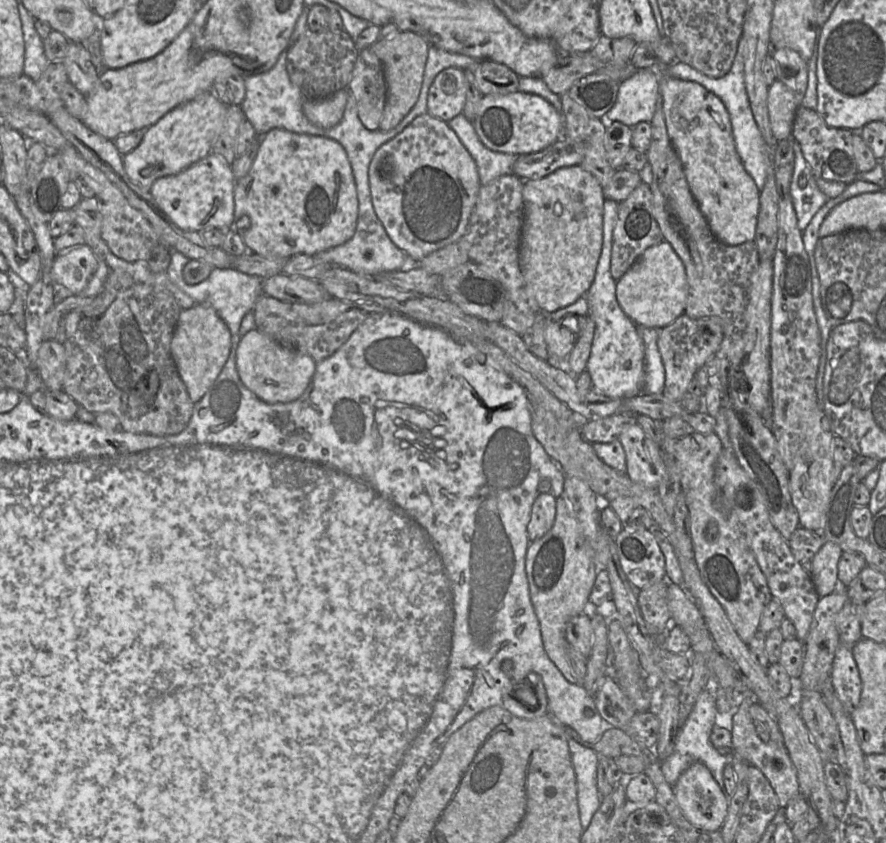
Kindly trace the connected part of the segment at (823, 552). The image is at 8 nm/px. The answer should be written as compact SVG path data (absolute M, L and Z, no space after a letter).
M826 540L812 558L811 578L820 597L838 587L838 563L843 552L838 544Z

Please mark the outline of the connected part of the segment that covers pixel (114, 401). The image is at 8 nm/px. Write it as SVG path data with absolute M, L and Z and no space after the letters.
M110 270L102 290L93 298L93 301L88 306L74 310L64 317L65 340L63 345L66 351L66 369L63 391L78 405L93 414L113 413L119 419L120 429L124 431L155 436L169 436L181 433L187 427L195 405L189 397L171 354L171 341L181 310L173 295L164 286L139 283L122 270Z

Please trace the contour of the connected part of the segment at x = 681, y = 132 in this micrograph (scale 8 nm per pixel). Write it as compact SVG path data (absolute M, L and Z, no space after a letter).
M663 67L659 73L660 100L668 136L684 169L690 191L710 230L723 243L736 246L755 240L759 212L760 191L745 170L736 151L729 113L715 94L697 82L666 75Z

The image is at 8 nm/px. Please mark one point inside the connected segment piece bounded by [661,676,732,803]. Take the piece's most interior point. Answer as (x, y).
(692, 744)

